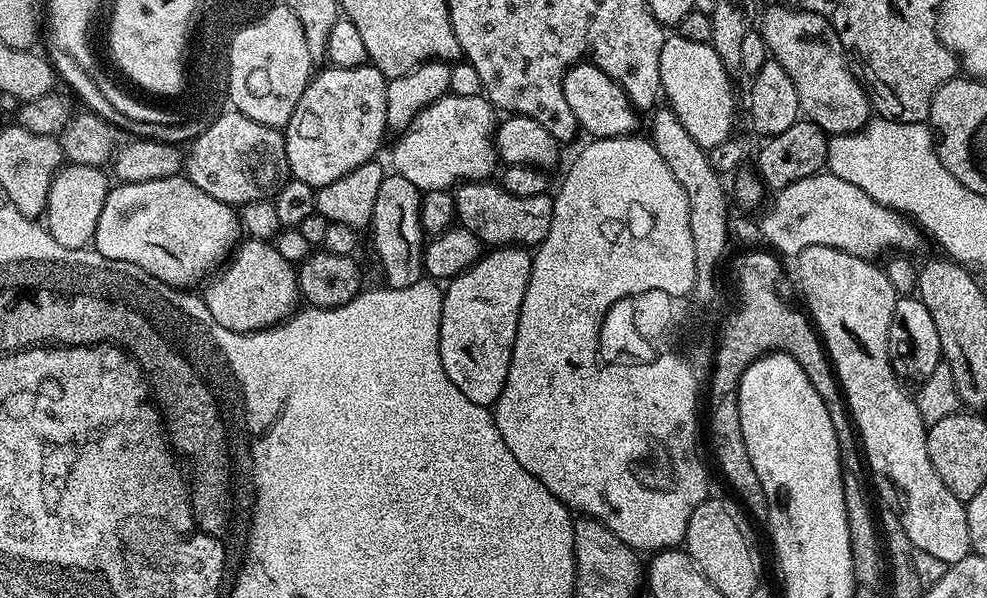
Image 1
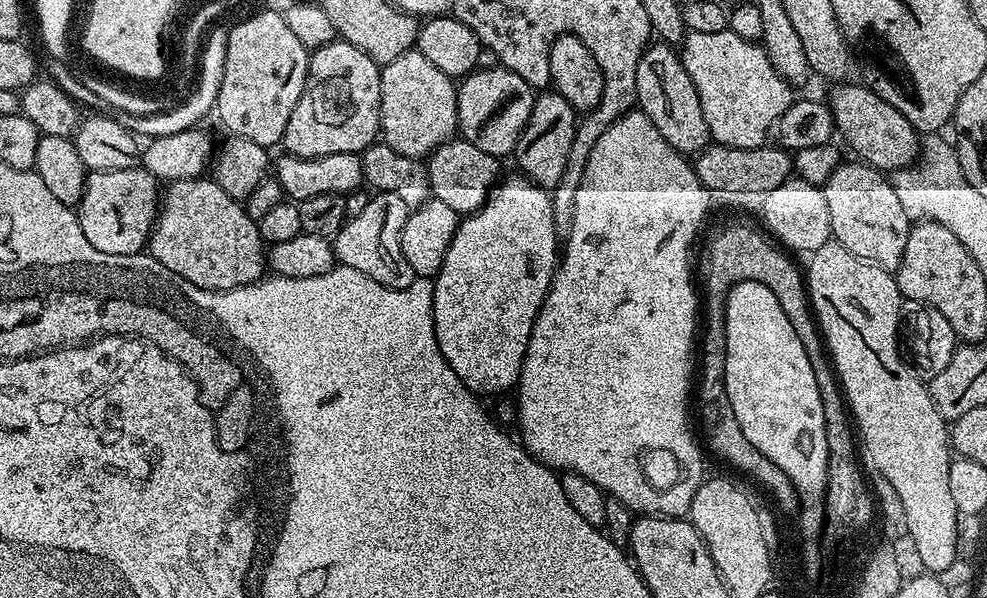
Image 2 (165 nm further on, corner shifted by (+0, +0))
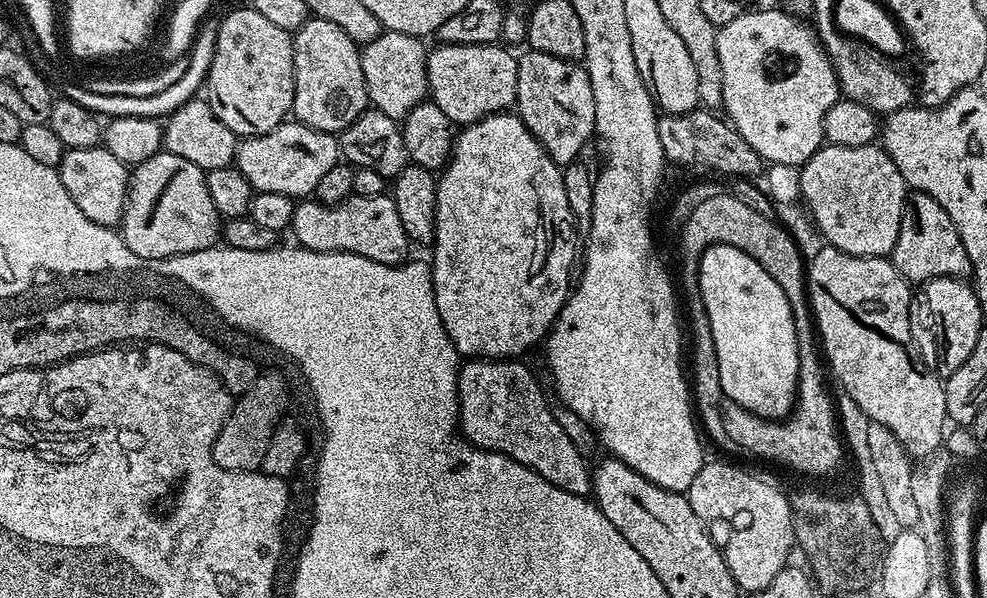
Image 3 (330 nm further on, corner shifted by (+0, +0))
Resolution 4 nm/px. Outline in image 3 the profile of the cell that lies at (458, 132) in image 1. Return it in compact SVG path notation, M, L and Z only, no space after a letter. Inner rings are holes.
M384 30L363 45L360 62L362 78L366 80L369 105L386 114L391 120L403 121L404 116L414 110L414 106L425 103L428 96L428 52L424 44L421 37Z

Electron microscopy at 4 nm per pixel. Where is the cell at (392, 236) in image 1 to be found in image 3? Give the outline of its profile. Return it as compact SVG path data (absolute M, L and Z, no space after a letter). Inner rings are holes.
M351 195L340 204L321 204L315 198L304 198L297 203L290 232L296 235L295 243L301 248L309 248L312 252L349 252L358 254L362 258L370 258L370 262L382 262L383 264L403 264L409 255L410 241L406 230L402 230L402 218L398 218L396 204L391 195L375 196L374 198L362 198Z

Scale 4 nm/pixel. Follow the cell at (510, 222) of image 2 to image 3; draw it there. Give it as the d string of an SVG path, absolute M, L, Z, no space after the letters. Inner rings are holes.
M496 112L493 116L467 125L461 132L464 133L461 136L459 133L452 145L452 157L444 165L436 181L436 234L430 245L434 302L438 306L438 318L442 318L442 326L461 357L474 360L515 360L523 357L523 352L530 351L539 340L541 343L547 337L562 306L568 301L568 267L575 256L577 259L578 244L576 248L575 242L572 241L574 219L566 200L563 171L561 165L553 162L550 154L546 154L546 150L534 138L534 134L530 134L527 126L520 121L519 115Z

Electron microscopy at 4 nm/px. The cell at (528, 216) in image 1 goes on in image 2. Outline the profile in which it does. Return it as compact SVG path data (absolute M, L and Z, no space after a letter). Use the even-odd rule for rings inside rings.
M453 138L439 144L426 160L432 196L438 202L446 202L446 206L457 214L477 212L488 201L492 189L501 179L500 164L497 157L486 154L486 150L478 150L478 146L463 138Z

